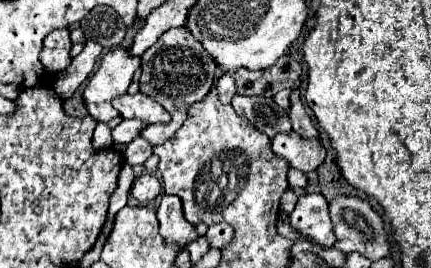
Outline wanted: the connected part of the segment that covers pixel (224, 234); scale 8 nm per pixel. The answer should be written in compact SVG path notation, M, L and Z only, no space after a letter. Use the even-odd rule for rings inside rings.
M212 224L206 232L208 242L212 244L212 248L224 248L234 240L234 228L230 228L230 224Z

